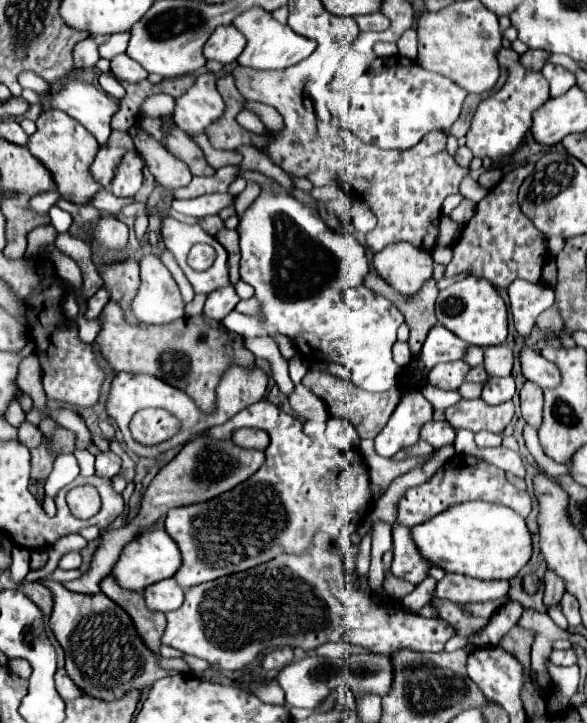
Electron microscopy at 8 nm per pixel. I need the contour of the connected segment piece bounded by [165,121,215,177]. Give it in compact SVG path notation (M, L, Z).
M171 121L171 125L173 125L173 133L165 141L167 151L173 153L183 163L187 163L191 175L199 175L199 177L211 177L211 175L215 175L215 169L209 167L209 163L205 161L205 155L203 155L201 147L187 133L183 133L181 129L177 129L177 125L173 121Z

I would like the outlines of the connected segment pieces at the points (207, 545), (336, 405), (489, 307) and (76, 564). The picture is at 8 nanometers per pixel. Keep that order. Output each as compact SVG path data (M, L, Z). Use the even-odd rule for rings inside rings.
M265 399L243 409L227 423L211 427L207 433L211 433L211 437L215 439L229 439L233 429L239 429L239 427L257 427L269 433L271 443L265 451L267 459L263 467L255 475L251 475L247 481L239 483L235 489L221 493L219 497L209 499L205 503L197 503L189 507L175 507L165 517L165 531L173 537L173 541L179 545L181 555L183 555L183 565L175 575L177 583L183 589L219 579L223 575L247 571L255 565L267 563L269 559L281 553L291 553L291 555L305 553L311 547L313 533L321 525L321 477L329 477L329 463L333 463L329 461L329 455L325 453L325 447L323 447L325 443L305 435L299 419L283 413L279 407L271 405Z
M309 371L303 377L303 385L309 387L319 399L325 401L325 405L329 407L329 413L333 417L339 417L339 419L345 419L345 421L353 423L361 439L374 439L385 427L385 423L389 421L397 403L401 401L403 387L411 387L411 385L417 385L417 383L419 383L419 379L415 379L413 373L403 373L403 377L399 379L399 383L393 389L389 389L385 393L369 393L369 391L363 391L363 389L357 389L351 381L339 379L339 377L329 375L329 373Z
M471 275L439 291L435 313L441 325L445 325L459 339L471 345L489 347L489 345L501 345L507 339L507 305L497 293L497 289L487 279L479 279Z
M71 551L71 553L65 553L59 561L59 567L61 569L79 569L81 567L81 553L79 551Z

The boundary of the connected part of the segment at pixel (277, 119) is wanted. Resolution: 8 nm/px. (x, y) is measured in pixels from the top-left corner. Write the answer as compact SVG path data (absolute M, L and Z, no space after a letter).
M247 101L245 107L253 109L253 111L259 111L261 113L261 121L265 121L265 125L267 125L269 131L273 131L273 133L283 131L283 127L285 127L283 125L283 117L273 107L263 105L263 103L255 103L255 101Z

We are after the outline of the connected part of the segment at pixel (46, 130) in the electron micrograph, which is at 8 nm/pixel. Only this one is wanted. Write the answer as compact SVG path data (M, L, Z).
M39 115L35 125L37 131L29 137L27 149L51 171L57 191L63 195L63 199L87 205L87 201L101 189L101 185L95 183L89 173L89 165L99 151L97 139L69 115Z

